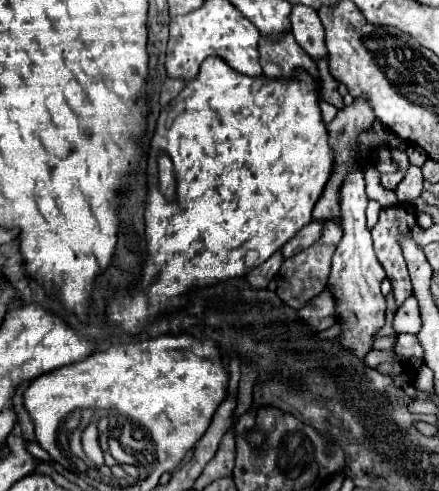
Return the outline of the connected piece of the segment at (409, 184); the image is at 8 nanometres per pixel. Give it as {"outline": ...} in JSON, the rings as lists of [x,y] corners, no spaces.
{"outline":[[[410,166],[408,168],[408,174],[406,178],[398,184],[396,188],[396,196],[398,196],[398,202],[404,204],[404,202],[410,202],[414,198],[418,198],[422,194],[422,170],[418,166]]]}

